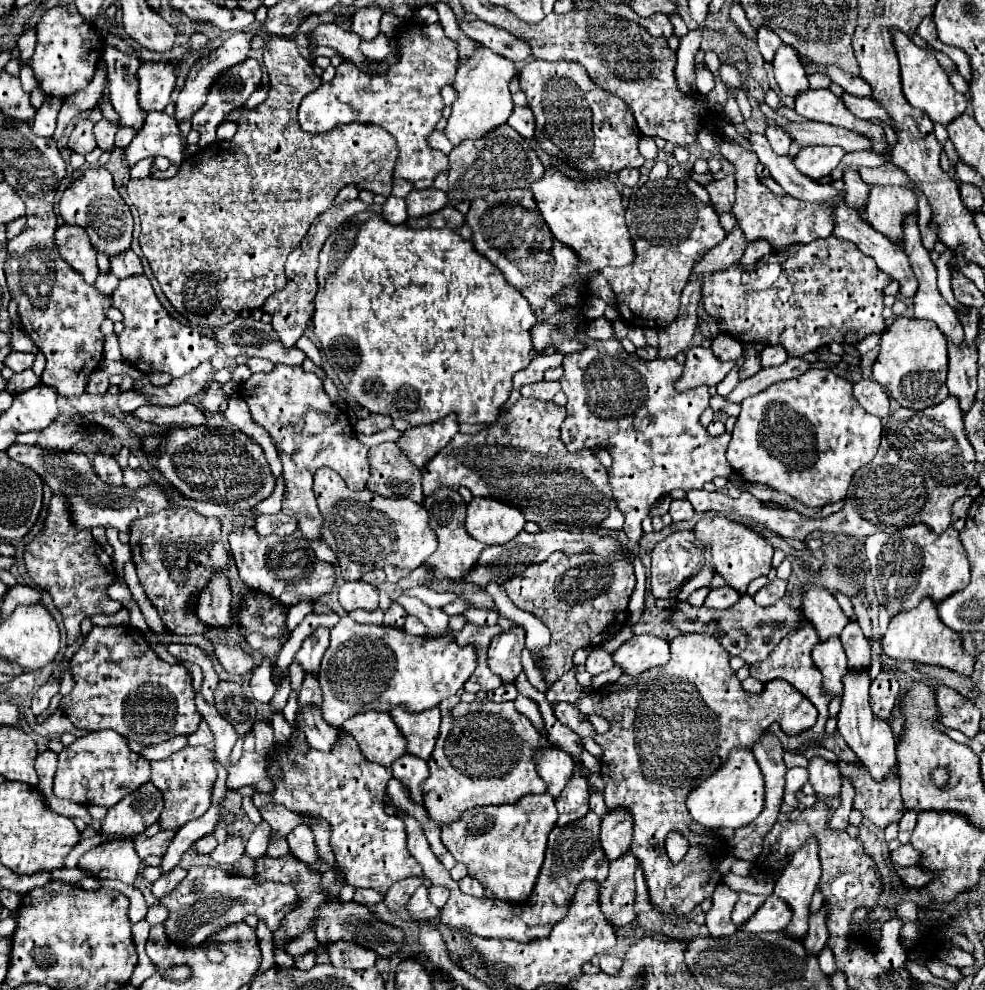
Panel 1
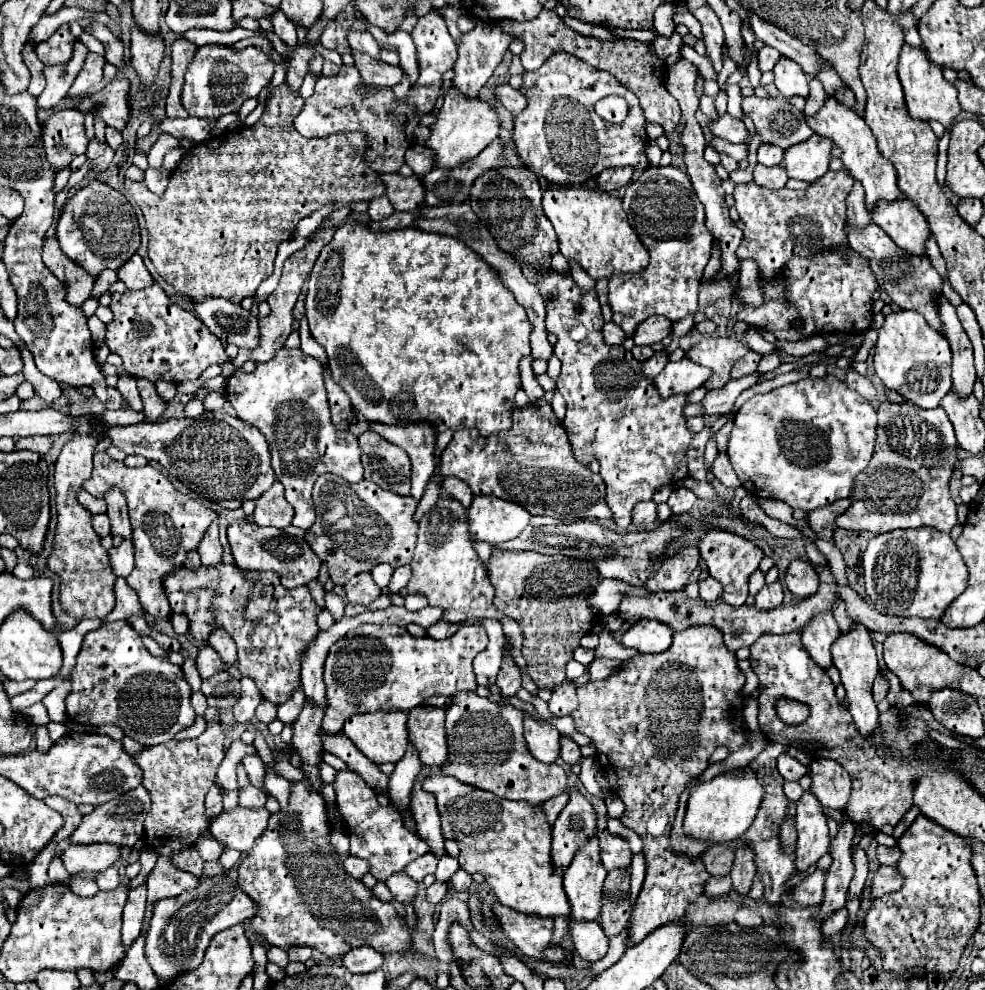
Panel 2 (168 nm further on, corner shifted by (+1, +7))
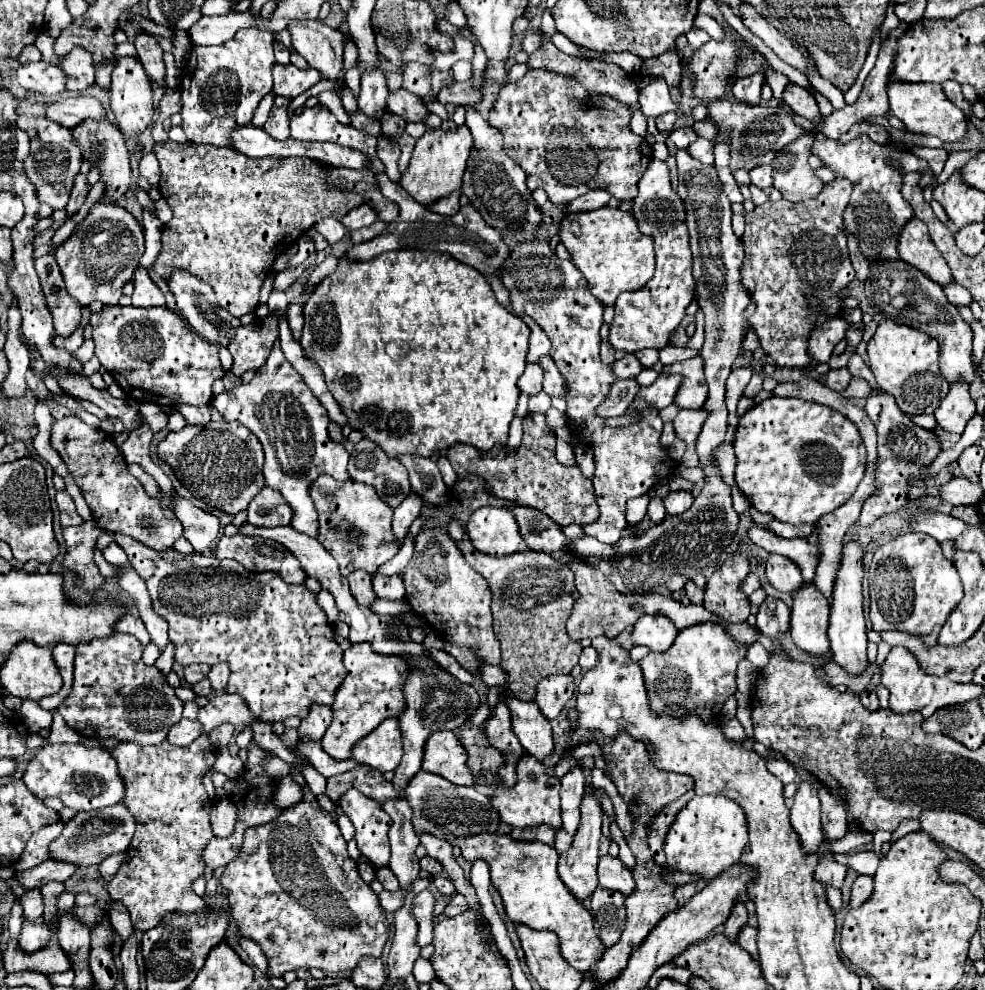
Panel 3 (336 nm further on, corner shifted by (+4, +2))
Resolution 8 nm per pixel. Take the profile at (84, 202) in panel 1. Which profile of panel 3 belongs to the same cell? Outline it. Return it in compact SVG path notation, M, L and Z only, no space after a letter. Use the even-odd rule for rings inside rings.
M95 203L83 223L73 235L55 251L55 259L63 273L67 293L87 307L91 301L103 305L117 305L123 295L123 285L133 277L139 267L139 259L145 251L143 227L137 219L119 205Z

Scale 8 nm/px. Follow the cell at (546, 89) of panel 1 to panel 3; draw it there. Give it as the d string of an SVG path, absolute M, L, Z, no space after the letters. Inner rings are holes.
M543 69L527 71L523 79L501 87L489 113L489 125L503 133L507 155L527 173L527 187L531 191L543 189L553 205L567 205L591 189L605 189L617 201L631 201L637 197L637 183L653 159L653 153L645 137L631 133L629 119L631 111L627 105L617 103L613 97L589 95L573 77L563 77ZM577 101L597 101L601 107L581 111Z

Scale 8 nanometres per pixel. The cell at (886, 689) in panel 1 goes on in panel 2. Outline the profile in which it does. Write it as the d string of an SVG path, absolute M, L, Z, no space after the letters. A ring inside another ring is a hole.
M878 674L878 676L876 676L876 680L874 680L874 688L872 688L872 694L874 694L874 700L876 700L876 704L878 704L878 702L882 702L882 700L886 698L886 694L888 694L888 688L890 688L888 680L886 680L882 674Z

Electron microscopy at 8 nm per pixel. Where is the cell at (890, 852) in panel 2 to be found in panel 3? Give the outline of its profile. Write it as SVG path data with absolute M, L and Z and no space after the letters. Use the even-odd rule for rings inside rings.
M873 851L853 853L853 855L835 854L835 860L840 864L847 865L857 875L871 875L871 877L875 875L877 865L879 865L879 857Z

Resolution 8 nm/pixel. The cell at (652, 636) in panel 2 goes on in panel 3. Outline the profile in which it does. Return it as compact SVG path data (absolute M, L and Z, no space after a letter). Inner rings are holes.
M645 615L635 623L633 643L647 645L651 651L667 651L679 629L665 615Z

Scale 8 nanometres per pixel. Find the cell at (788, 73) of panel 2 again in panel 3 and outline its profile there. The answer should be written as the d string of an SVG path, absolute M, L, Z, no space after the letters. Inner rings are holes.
M789 85L783 93L783 99L793 109L793 113L805 117L807 121L811 121L811 123L821 123L823 121L815 97L811 93L807 93L803 87Z

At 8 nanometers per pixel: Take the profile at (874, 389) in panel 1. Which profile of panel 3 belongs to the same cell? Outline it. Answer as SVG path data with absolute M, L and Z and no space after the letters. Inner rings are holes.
M833 369L833 371L829 371L827 375L823 375L819 381L821 381L825 387L829 387L831 391L841 393L841 391L849 385L849 381L851 381L851 373L849 373L847 369Z

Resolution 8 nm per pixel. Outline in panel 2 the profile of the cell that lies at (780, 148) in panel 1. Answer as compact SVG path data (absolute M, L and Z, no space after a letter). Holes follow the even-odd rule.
M762 144L758 148L758 162L764 166L774 166L784 160L784 150L776 148L774 144Z

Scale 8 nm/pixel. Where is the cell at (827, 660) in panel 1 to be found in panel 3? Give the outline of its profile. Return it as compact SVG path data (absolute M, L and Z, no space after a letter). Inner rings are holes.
M801 585L793 593L791 605L791 639L809 655L829 651L827 639L829 601L815 585Z

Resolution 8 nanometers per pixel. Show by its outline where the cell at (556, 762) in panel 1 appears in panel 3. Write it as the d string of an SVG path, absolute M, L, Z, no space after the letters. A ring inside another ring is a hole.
M505 697L505 703L511 711L513 733L517 735L525 753L537 759L547 757L553 751L551 723L537 709L537 703L521 701L517 697Z

